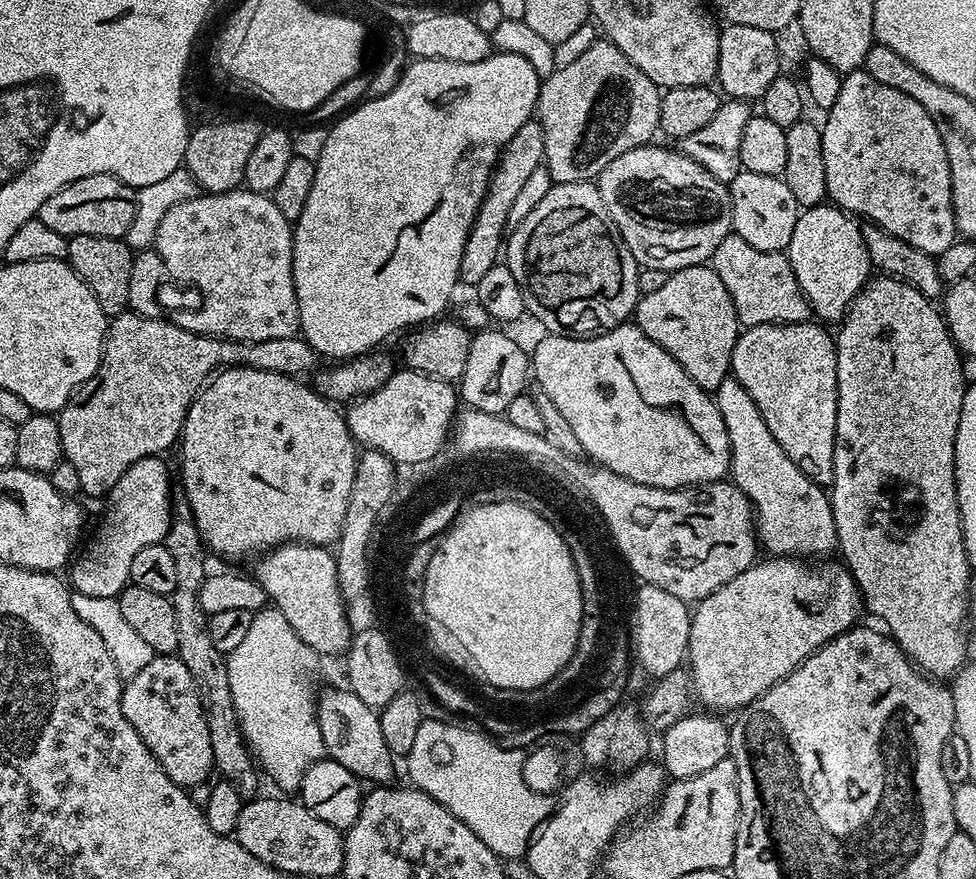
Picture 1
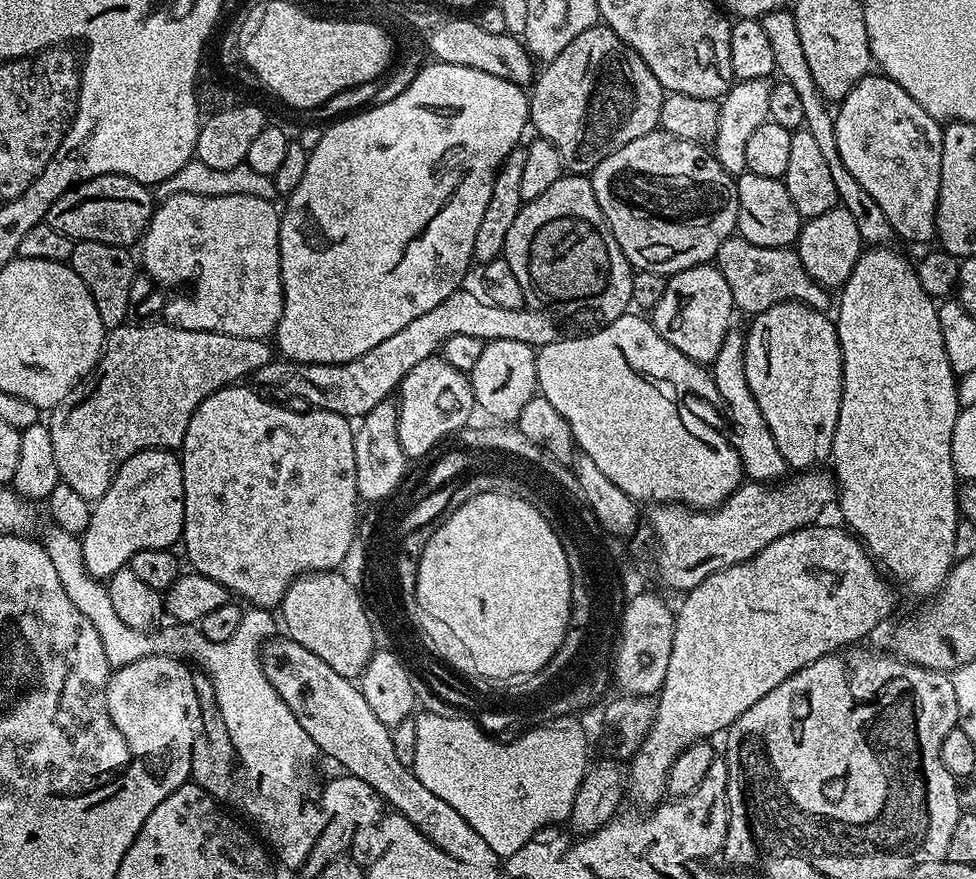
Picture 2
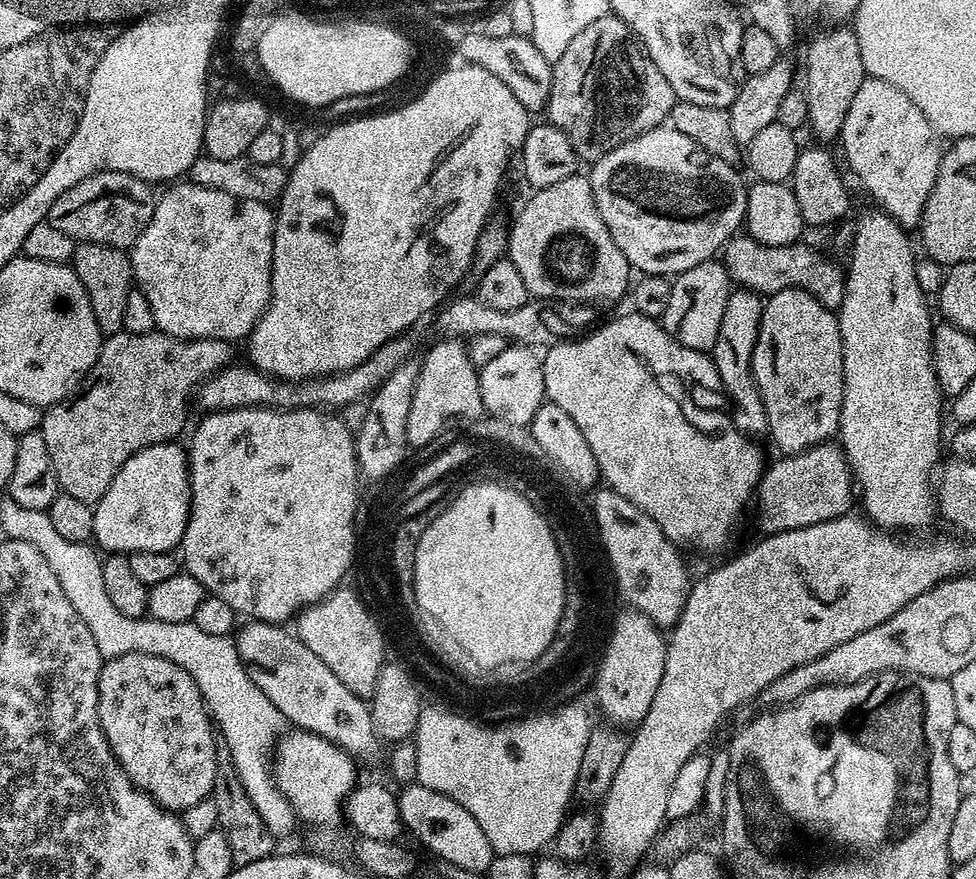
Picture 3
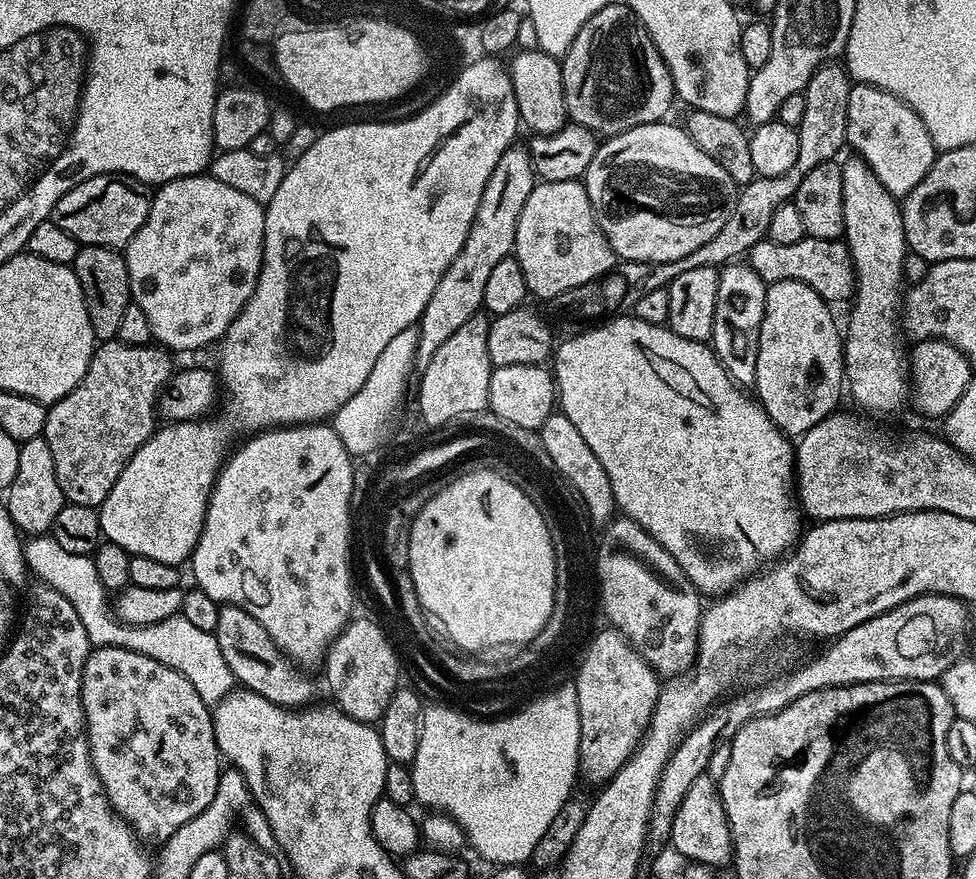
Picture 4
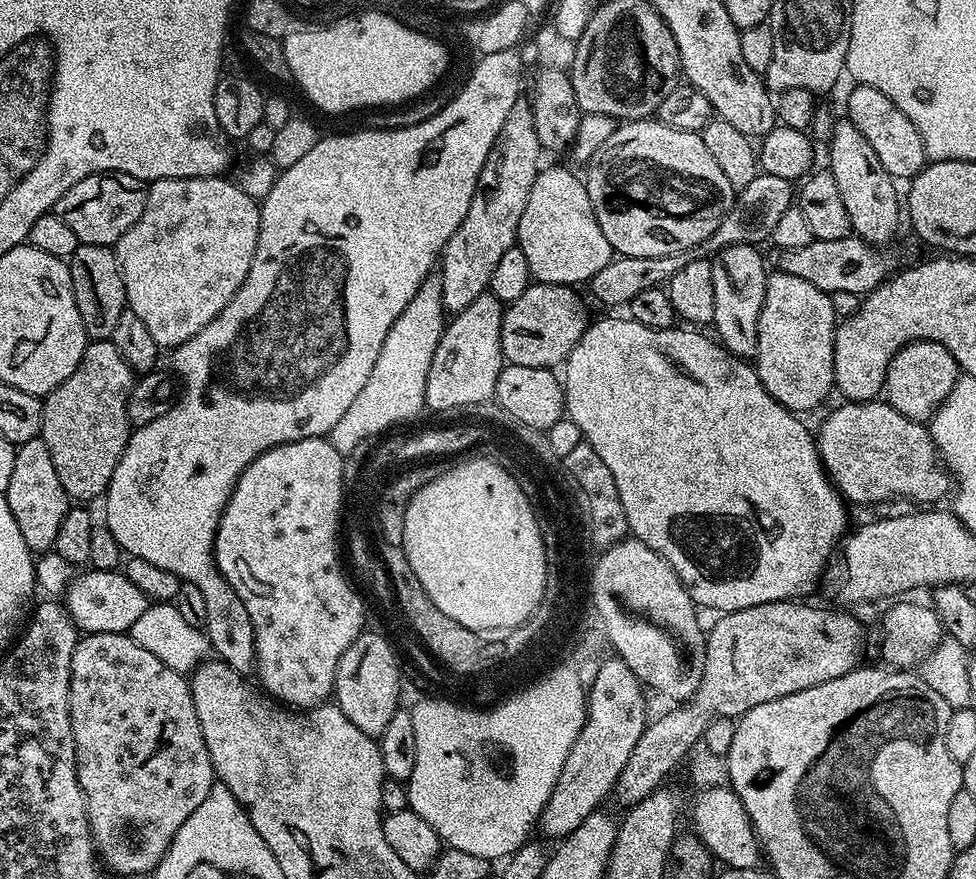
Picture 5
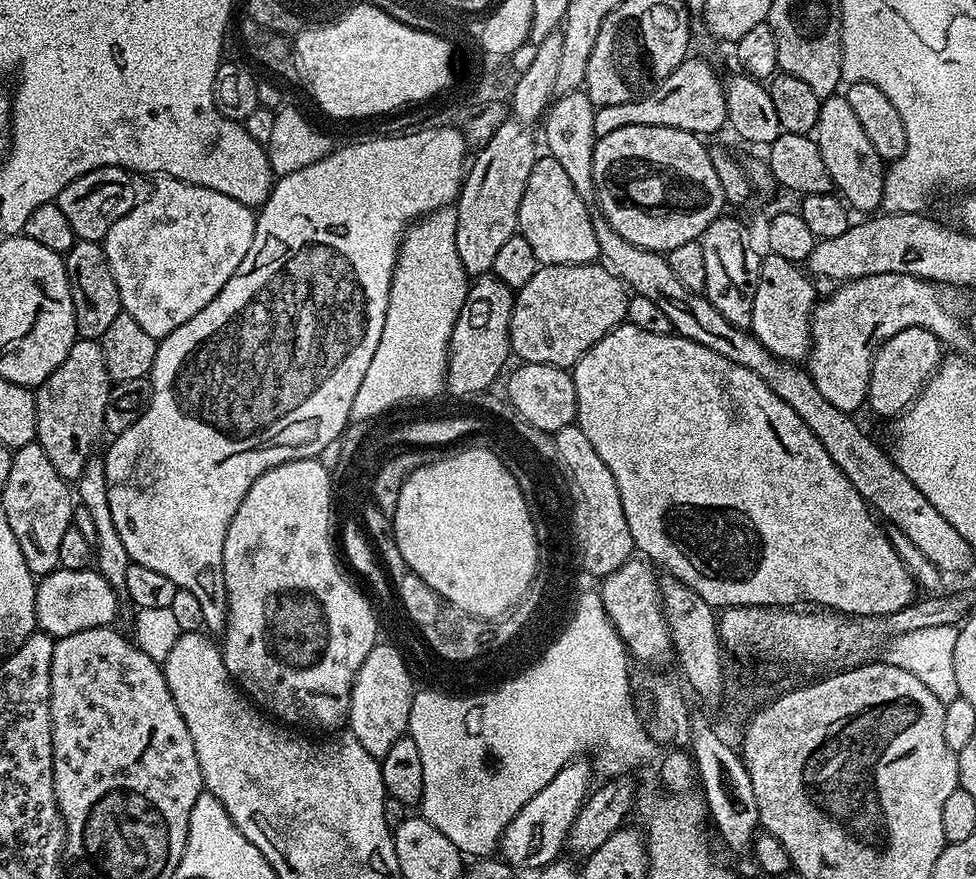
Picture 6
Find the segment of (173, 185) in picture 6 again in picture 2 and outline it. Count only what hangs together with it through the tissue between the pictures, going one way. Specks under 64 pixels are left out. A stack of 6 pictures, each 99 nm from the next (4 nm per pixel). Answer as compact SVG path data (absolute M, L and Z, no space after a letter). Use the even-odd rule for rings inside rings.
M194 193L174 194L167 196L166 199L155 205L148 228L142 237L144 249L141 250L139 259L142 261L143 271L151 276L157 285L184 284L187 280L193 280L196 283L192 288L192 296L176 296L165 306L163 319L167 323L182 330L234 334L238 338L254 338L255 340L263 340L275 333L284 309L284 291L282 290L282 274L280 273L280 212L278 208L275 208L276 206L273 201L238 193L230 193L224 197L206 197Z

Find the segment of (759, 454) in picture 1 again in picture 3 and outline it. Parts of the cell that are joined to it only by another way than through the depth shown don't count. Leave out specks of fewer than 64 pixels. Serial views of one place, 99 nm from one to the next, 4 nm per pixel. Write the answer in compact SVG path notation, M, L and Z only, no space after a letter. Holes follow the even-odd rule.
M737 287L729 291L726 298L726 310L722 310L722 322L718 326L718 338L711 350L711 358L720 375L721 389L732 399L736 409L730 415L736 428L749 438L763 437L768 431L768 415L762 402L762 394L758 390L755 378L752 377L752 355L758 342L758 330L764 305L757 293L747 288Z

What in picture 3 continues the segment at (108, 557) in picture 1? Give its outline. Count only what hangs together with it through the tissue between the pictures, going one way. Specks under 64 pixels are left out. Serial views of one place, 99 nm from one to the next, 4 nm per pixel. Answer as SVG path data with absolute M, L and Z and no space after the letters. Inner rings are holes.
M180 442L146 446L146 450L138 450L130 457L122 470L114 474L110 490L94 505L95 543L108 554L138 550L172 552L184 537L192 505L189 459Z

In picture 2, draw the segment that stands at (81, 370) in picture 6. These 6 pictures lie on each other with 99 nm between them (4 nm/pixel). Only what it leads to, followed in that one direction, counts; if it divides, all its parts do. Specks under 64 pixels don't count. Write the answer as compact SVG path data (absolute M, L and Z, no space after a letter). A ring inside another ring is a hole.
M125 322L107 333L104 351L90 375L62 402L47 413L46 423L54 445L54 462L58 462L60 479L82 498L101 500L110 490L110 482L134 454L151 448L176 450L186 438L186 426L194 410L205 398L220 388L235 385L243 376L251 377L274 358L274 348L267 339L238 338L234 334L218 334L202 330L182 330L173 324L132 324Z

